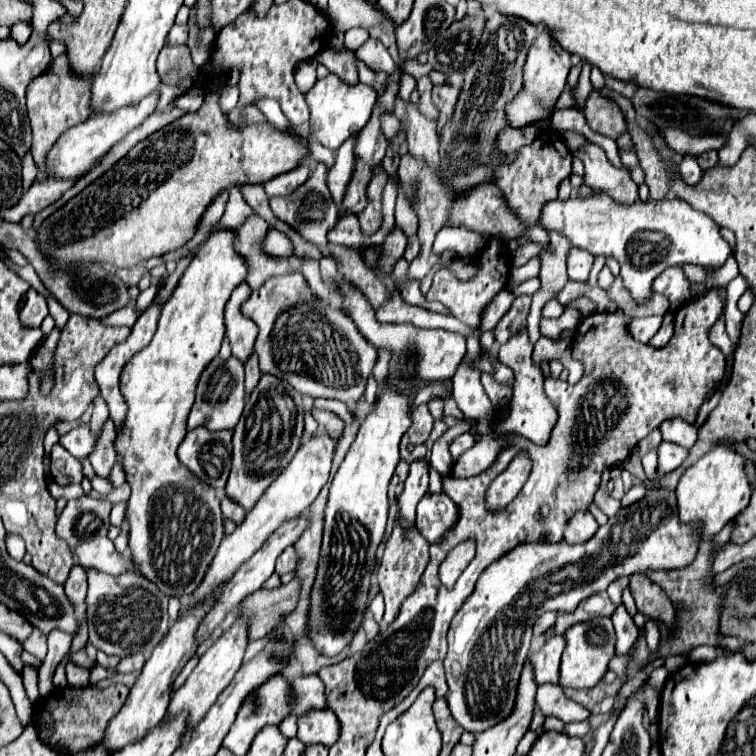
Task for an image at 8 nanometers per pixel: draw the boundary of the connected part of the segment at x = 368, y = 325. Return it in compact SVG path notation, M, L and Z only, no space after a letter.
M324 257L320 259L320 271L322 271L322 277L324 279L336 279L340 283L340 291L342 291L342 307L344 311L352 317L352 321L356 323L358 331L376 347L386 347L390 351L396 353L396 357L400 361L406 361L408 357L408 351L416 351L418 353L418 363L416 363L416 375L422 379L422 381L442 381L442 379L452 379L458 365L466 359L466 337L460 335L460 333L452 333L452 331L446 331L446 329L420 329L420 327L414 327L410 323L404 323L404 325L382 325L376 321L376 313L374 309L370 307L370 303L366 301L366 297L354 289L352 285L344 283L336 271L336 265L332 259Z

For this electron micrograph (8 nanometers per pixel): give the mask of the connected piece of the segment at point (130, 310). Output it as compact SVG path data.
M130 303L130 305L126 305L124 309L114 311L114 313L108 315L106 319L102 319L102 323L106 323L106 325L126 325L126 327L134 327L134 323L138 321L140 315L142 315L142 311L138 311L136 305Z

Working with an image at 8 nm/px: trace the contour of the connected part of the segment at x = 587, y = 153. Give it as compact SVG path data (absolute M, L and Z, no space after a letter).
M588 143L584 149L576 151L576 155L584 163L584 185L594 191L604 191L625 205L638 200L638 185L630 179L628 171L614 167L598 145Z

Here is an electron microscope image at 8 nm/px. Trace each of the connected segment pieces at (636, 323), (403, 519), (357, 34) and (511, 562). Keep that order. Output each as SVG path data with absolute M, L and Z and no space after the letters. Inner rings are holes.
M646 317L646 319L632 319L630 323L630 333L636 341L640 343L648 343L654 335L656 329L660 329L662 325L662 317Z
M414 461L410 465L408 479L404 483L404 491L398 497L398 517L400 517L400 527L404 531L412 529L416 521L416 505L426 491L428 491L428 463Z
M346 31L344 47L346 47L348 51L356 51L366 39L368 39L368 31Z
M656 487L638 503L622 507L588 543L524 543L502 555L484 569L476 583L476 591L466 601L466 611L484 609L476 643L488 637L492 629L498 629L498 643L490 643L486 651L484 647L480 651L476 651L476 647L466 649L464 655L454 655L450 651L444 659L448 679L446 701L452 717L470 733L486 731L510 717L516 703L520 673L530 655L532 625L542 613L572 613L580 601L606 591L618 577L660 569L682 569L694 561L698 545L700 537L694 539L692 527L682 525L678 519L676 493L666 487Z

